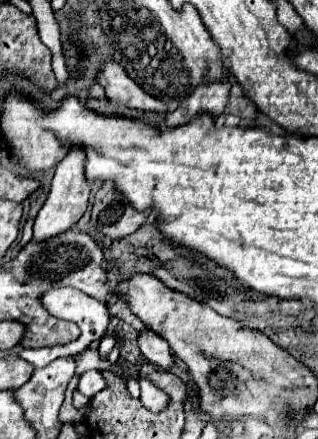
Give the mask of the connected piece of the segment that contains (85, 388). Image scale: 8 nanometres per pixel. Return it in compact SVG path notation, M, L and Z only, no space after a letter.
M86 371L86 373L80 377L80 381L78 381L78 391L80 391L82 395L86 395L86 397L96 395L96 393L102 391L104 387L106 387L106 381L104 381L104 377L102 377L100 371Z

